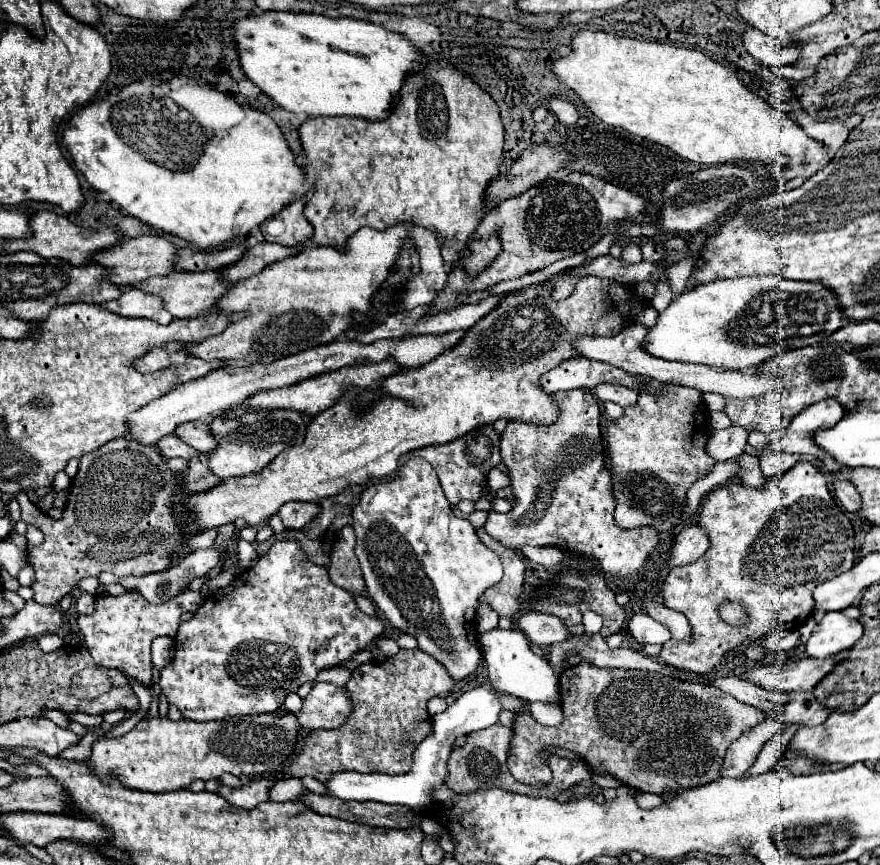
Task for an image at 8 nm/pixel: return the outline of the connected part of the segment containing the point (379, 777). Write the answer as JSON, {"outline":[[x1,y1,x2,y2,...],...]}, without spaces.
{"outline":[[473,688,465,694,467,700,463,700,463,694,451,704,445,712,435,714,431,718,431,734,415,748,411,770,403,774,359,774,359,772,343,772,333,774,329,782,325,784,331,796,341,800,375,800,385,804,401,804,407,808,419,808,419,810,431,810,439,802,435,800,435,790,441,788,449,776,447,762,449,754,455,746,455,740,459,734,471,734,483,728,493,726,499,720,501,704,497,696,489,688]]}

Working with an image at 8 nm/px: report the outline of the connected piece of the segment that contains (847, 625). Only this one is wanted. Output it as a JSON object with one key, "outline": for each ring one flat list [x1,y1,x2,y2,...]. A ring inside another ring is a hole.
{"outline":[[827,612,823,620,815,626,811,638,807,640,807,654,813,658,827,658,839,654,863,636,863,626,859,620,847,618,843,612]]}

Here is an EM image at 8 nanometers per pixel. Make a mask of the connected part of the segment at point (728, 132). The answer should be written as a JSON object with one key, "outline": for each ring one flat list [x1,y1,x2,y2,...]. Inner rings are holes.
{"outline":[[581,30,571,38,571,54,555,60,551,64,551,72,607,126,625,128,635,136,667,146,691,162,709,166,729,162,763,162,771,168,779,186,787,188,789,180,809,178,831,160,821,142,809,138,785,114,777,112,765,100,749,92,729,68,697,50,677,48,667,42,645,42,607,32]]}

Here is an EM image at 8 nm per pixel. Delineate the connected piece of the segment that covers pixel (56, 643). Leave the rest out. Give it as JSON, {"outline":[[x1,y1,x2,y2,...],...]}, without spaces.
{"outline":[[47,634,47,636,39,638,39,648,43,652,55,652,61,646,63,646,63,642,61,642,61,638,57,634]]}

